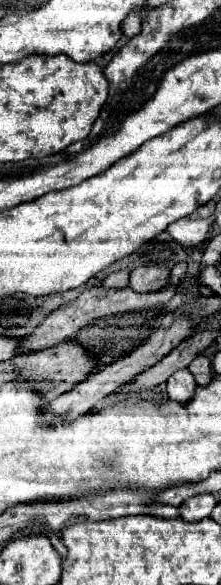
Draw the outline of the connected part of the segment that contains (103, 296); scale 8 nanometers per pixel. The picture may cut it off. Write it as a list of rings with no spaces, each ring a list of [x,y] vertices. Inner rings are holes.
[[[179,262],[171,270],[169,286],[163,288],[163,292],[153,292],[153,294],[139,294],[133,292],[131,288],[119,288],[119,290],[107,290],[103,286],[93,286],[87,288],[77,300],[59,306],[57,310],[53,310],[45,322],[41,322],[31,334],[23,336],[21,340],[25,340],[25,344],[21,344],[19,352],[27,352],[27,350],[45,350],[49,346],[55,346],[63,340],[69,340],[71,336],[75,336],[75,332],[83,326],[87,326],[91,320],[95,318],[103,318],[103,316],[111,316],[111,314],[123,314],[123,312],[131,312],[131,310],[145,310],[145,308],[155,308],[155,306],[165,306],[171,296],[176,294],[177,288],[186,275],[186,262]]]

